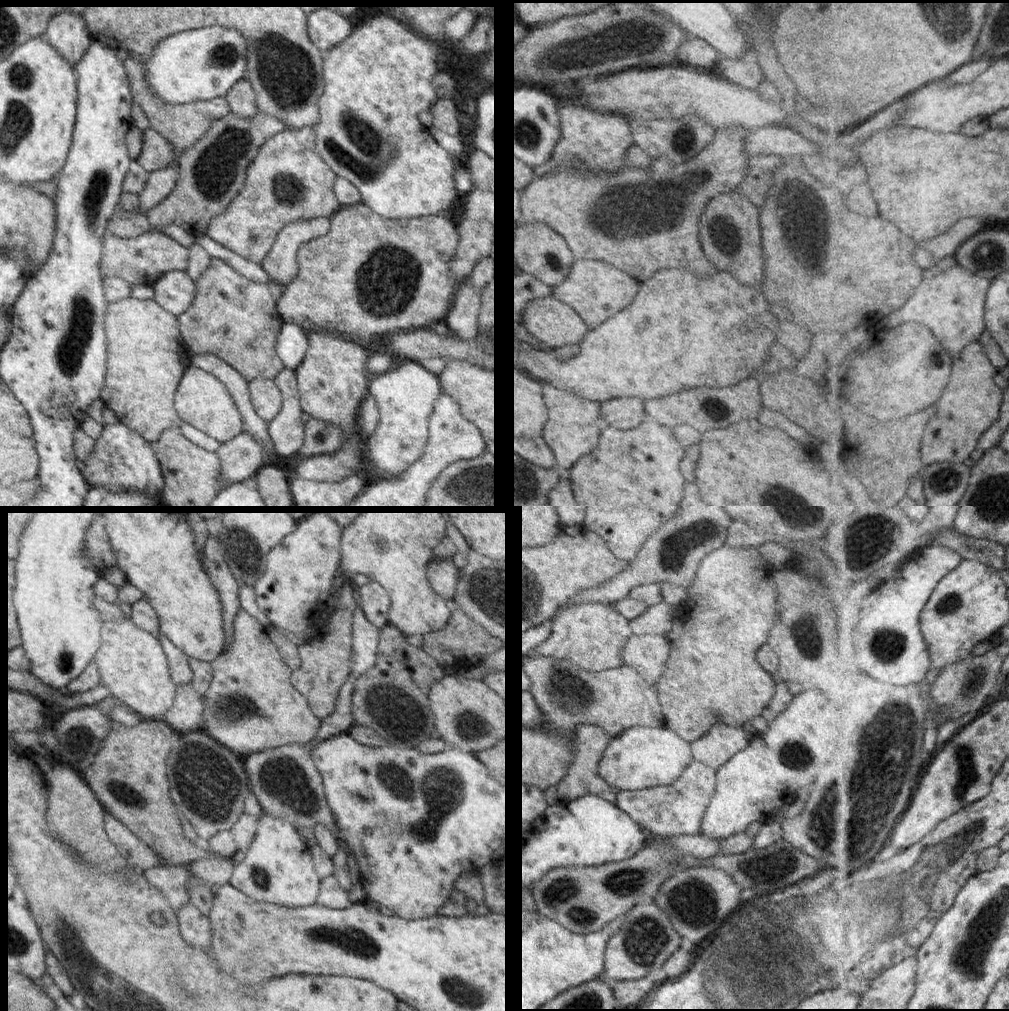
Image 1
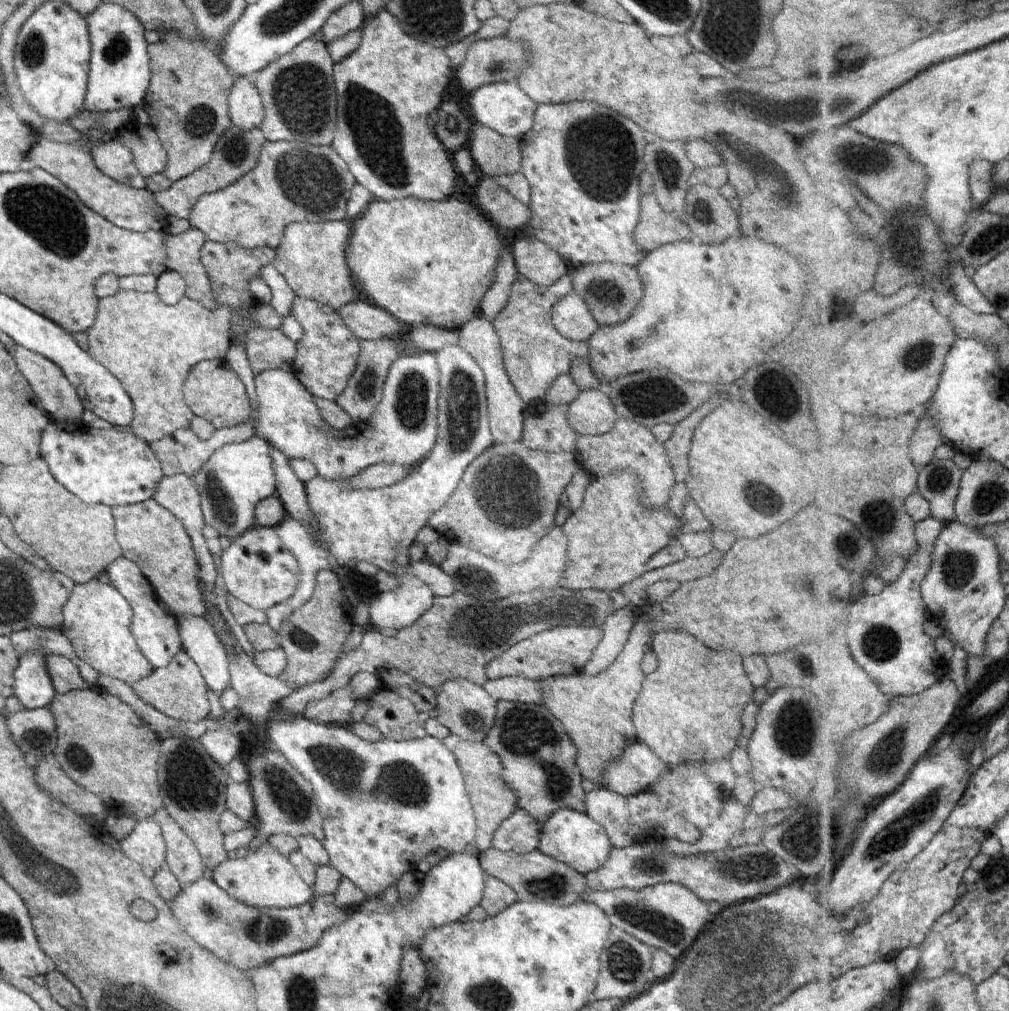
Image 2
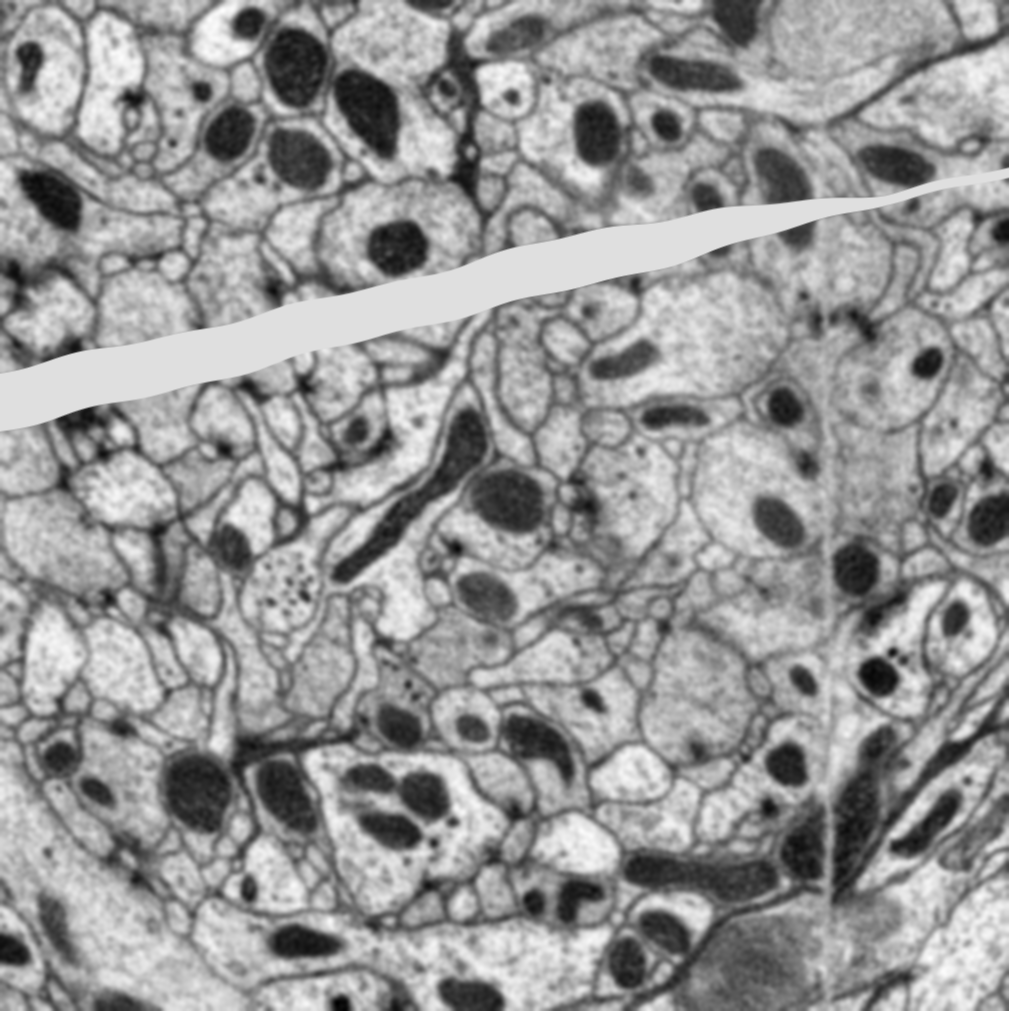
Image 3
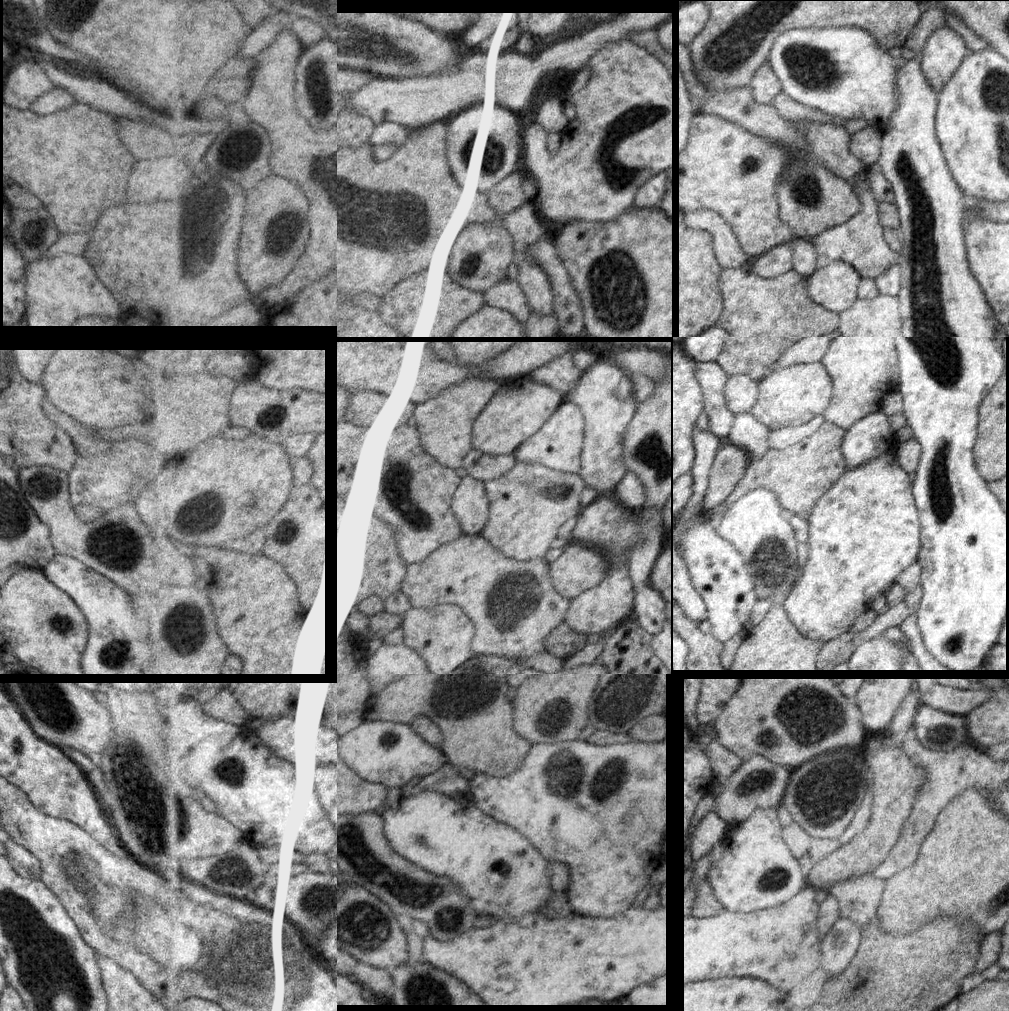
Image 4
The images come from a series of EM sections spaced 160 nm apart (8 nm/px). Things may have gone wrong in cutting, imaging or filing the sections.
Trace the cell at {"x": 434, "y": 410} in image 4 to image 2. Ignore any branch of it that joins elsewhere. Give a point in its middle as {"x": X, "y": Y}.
{"x": 545, "y": 428}

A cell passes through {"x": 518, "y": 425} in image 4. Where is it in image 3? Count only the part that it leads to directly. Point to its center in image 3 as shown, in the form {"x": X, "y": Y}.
{"x": 525, "y": 388}

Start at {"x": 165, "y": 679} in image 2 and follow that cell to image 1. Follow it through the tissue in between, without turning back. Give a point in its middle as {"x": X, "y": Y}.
{"x": 186, "y": 716}

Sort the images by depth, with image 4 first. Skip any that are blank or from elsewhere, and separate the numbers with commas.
4, 1, 3, 2

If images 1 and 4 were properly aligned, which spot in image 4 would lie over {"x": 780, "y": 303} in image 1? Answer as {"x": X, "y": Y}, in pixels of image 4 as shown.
{"x": 229, "y": 286}

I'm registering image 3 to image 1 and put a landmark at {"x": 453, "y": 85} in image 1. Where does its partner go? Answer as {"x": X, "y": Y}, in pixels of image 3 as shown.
{"x": 458, "y": 53}

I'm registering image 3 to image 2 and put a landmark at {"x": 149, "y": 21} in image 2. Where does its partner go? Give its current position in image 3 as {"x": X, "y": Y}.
{"x": 146, "y": 7}

